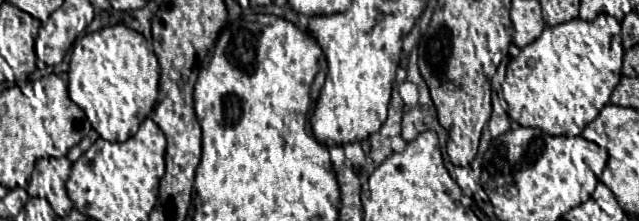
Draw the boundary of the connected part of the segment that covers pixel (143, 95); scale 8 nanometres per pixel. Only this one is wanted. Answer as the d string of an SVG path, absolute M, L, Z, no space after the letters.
M123 24L85 34L71 51L69 96L87 114L99 136L109 142L125 142L137 132L157 102L159 78L161 68L151 44Z

